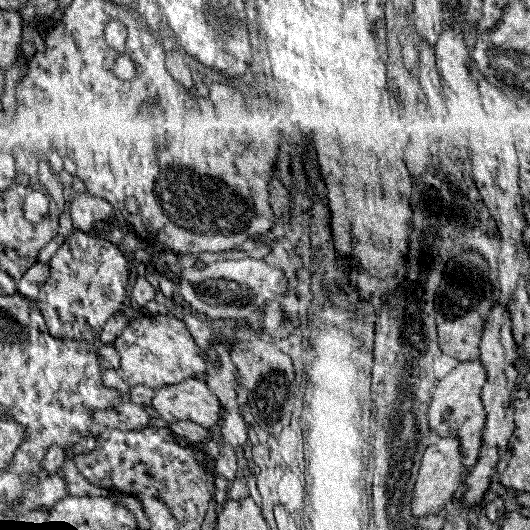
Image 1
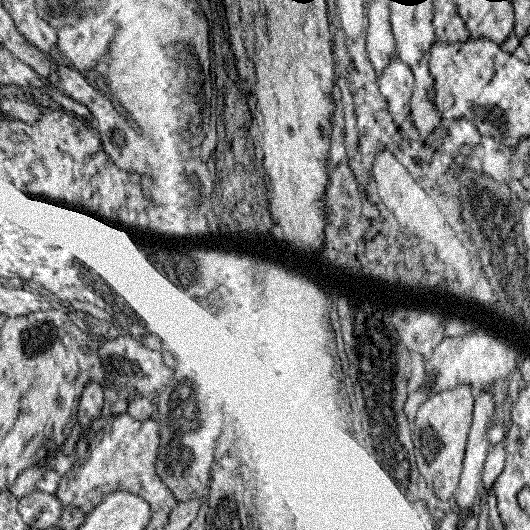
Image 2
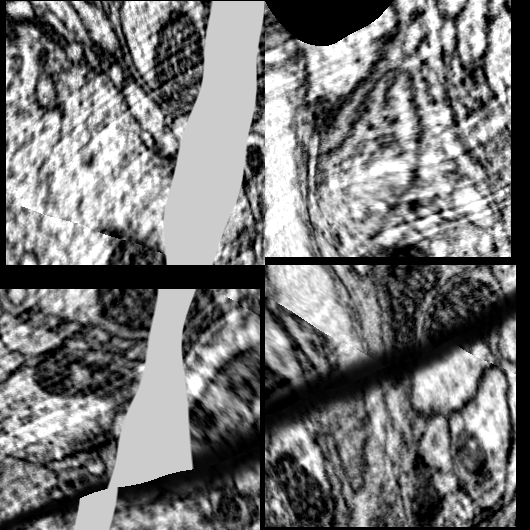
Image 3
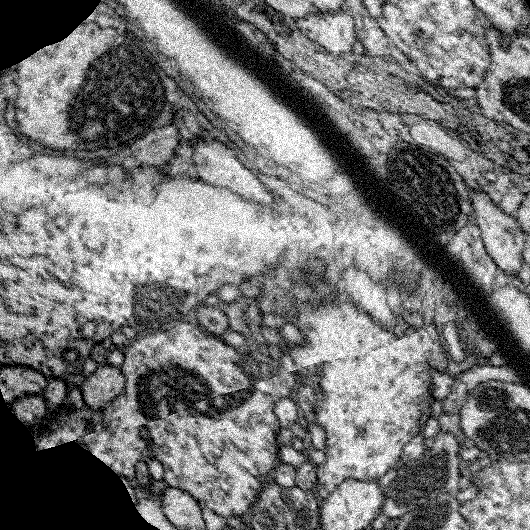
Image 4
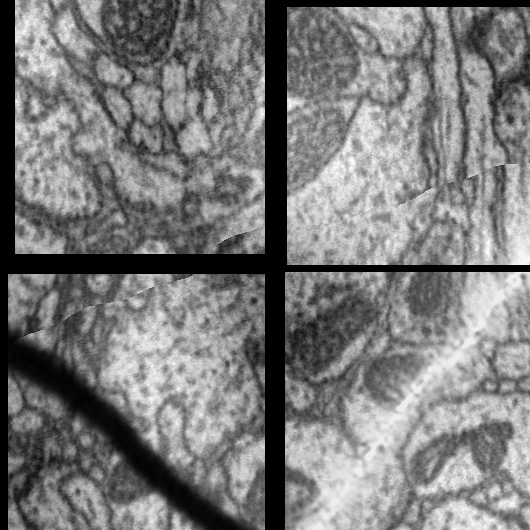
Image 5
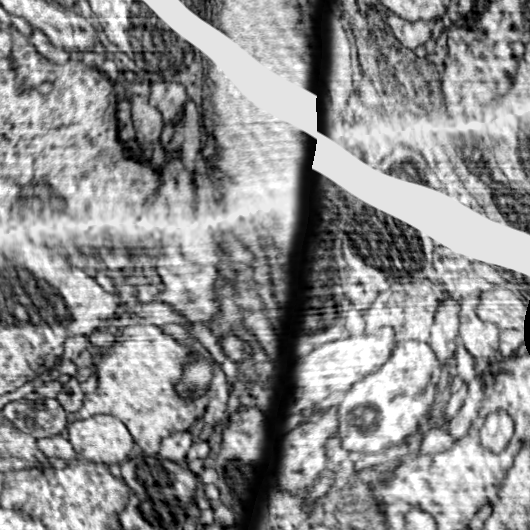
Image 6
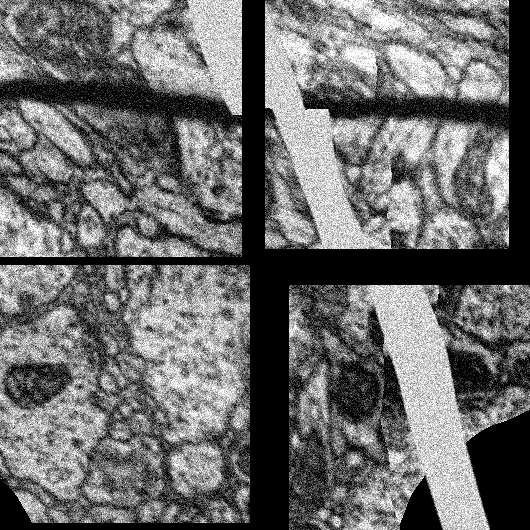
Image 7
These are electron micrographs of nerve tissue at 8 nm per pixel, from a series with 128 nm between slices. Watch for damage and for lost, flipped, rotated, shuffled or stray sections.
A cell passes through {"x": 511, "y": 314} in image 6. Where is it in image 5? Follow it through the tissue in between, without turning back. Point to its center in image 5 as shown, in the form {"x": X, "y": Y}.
{"x": 518, "y": 361}

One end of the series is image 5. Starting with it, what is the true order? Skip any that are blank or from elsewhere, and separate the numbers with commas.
5, 7, 4, 6, 3, 2, 1

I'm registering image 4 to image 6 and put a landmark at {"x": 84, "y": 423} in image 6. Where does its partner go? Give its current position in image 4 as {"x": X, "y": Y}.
{"x": 334, "y": 500}

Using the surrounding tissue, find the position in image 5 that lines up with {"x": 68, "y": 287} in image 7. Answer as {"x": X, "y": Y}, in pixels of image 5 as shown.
{"x": 74, "y": 241}

